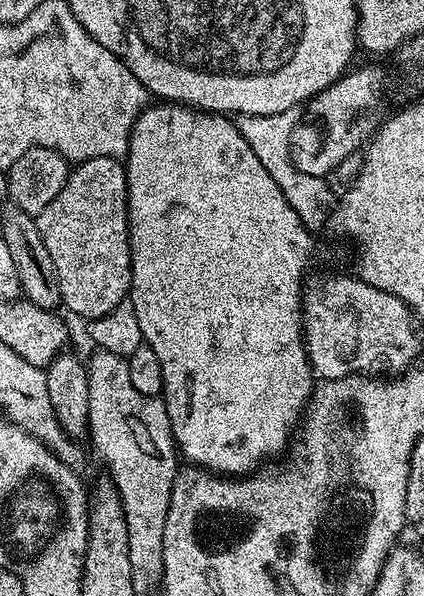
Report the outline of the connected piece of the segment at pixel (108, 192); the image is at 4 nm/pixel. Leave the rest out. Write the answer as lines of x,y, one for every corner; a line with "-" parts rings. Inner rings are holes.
94,157
68,172
65,187
35,218
52,259
62,308
84,319
113,311
131,291
131,235
127,232
127,171
117,157

